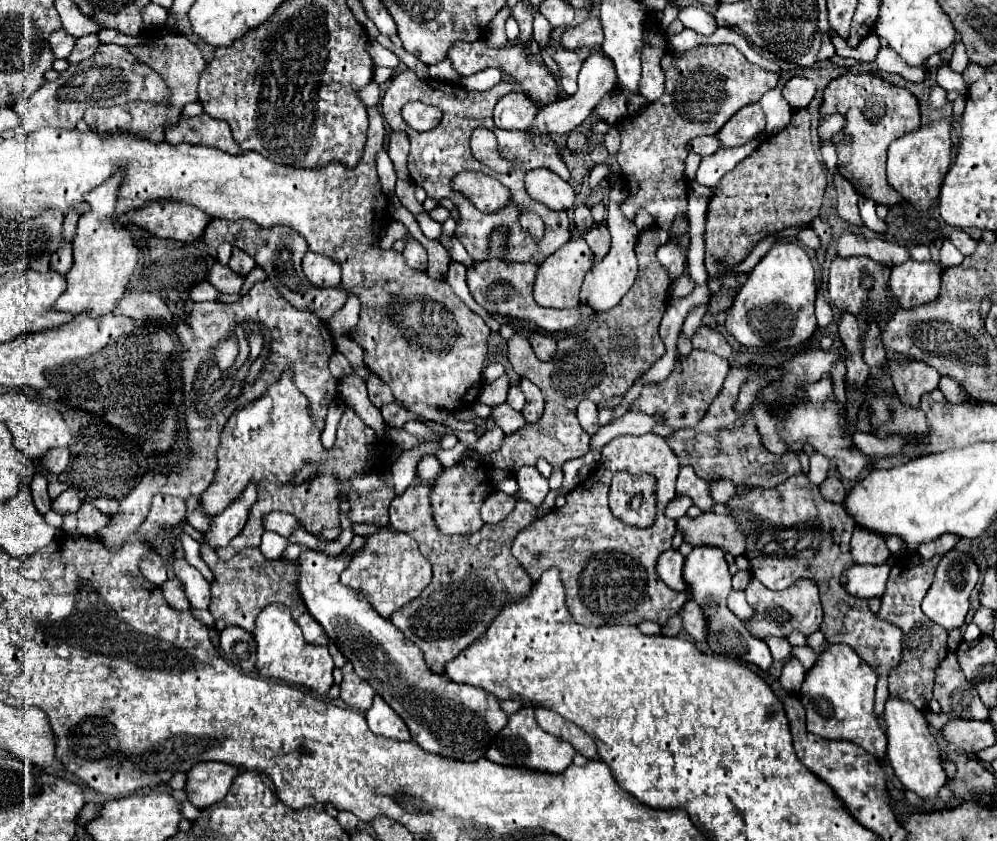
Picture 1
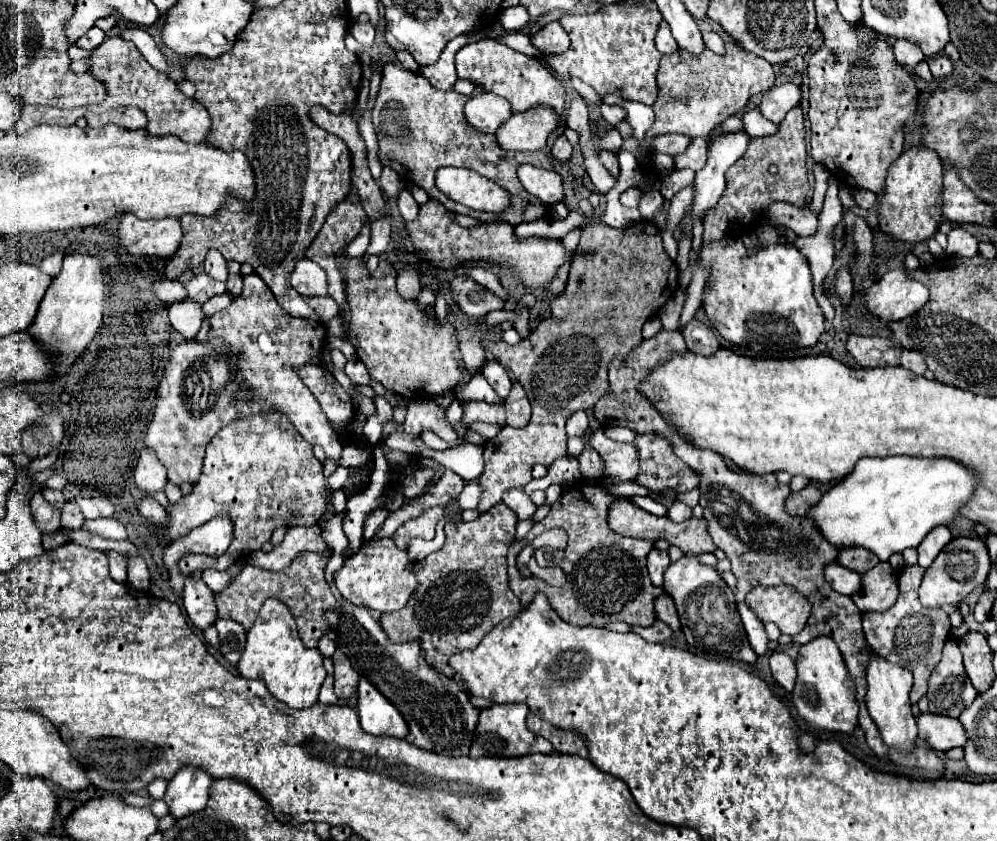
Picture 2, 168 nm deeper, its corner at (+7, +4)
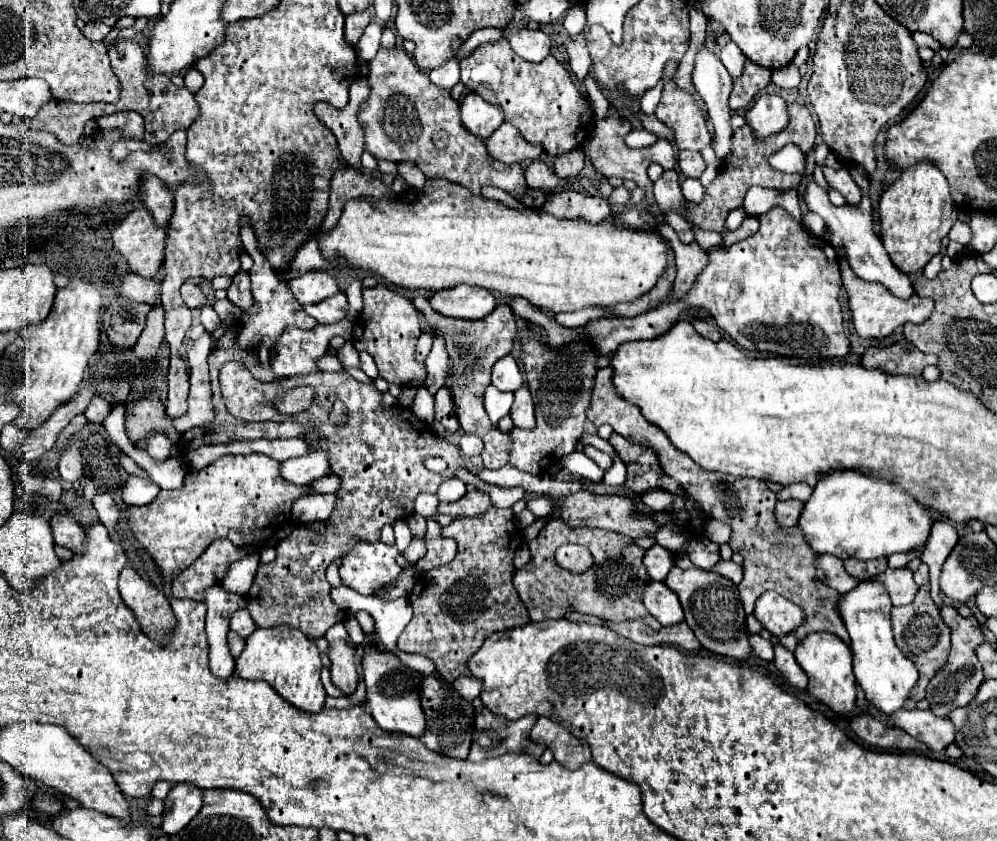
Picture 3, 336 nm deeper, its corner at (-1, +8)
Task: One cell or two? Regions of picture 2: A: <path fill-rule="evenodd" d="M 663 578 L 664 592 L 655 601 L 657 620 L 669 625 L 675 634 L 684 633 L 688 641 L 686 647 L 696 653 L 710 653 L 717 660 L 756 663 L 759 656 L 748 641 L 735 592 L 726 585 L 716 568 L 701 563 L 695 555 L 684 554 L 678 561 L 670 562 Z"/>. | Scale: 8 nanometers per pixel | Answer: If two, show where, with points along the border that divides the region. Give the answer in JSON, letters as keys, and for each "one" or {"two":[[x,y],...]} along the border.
{"A":{"two":[[664,592],[673,601],[680,623],[680,632]]}}

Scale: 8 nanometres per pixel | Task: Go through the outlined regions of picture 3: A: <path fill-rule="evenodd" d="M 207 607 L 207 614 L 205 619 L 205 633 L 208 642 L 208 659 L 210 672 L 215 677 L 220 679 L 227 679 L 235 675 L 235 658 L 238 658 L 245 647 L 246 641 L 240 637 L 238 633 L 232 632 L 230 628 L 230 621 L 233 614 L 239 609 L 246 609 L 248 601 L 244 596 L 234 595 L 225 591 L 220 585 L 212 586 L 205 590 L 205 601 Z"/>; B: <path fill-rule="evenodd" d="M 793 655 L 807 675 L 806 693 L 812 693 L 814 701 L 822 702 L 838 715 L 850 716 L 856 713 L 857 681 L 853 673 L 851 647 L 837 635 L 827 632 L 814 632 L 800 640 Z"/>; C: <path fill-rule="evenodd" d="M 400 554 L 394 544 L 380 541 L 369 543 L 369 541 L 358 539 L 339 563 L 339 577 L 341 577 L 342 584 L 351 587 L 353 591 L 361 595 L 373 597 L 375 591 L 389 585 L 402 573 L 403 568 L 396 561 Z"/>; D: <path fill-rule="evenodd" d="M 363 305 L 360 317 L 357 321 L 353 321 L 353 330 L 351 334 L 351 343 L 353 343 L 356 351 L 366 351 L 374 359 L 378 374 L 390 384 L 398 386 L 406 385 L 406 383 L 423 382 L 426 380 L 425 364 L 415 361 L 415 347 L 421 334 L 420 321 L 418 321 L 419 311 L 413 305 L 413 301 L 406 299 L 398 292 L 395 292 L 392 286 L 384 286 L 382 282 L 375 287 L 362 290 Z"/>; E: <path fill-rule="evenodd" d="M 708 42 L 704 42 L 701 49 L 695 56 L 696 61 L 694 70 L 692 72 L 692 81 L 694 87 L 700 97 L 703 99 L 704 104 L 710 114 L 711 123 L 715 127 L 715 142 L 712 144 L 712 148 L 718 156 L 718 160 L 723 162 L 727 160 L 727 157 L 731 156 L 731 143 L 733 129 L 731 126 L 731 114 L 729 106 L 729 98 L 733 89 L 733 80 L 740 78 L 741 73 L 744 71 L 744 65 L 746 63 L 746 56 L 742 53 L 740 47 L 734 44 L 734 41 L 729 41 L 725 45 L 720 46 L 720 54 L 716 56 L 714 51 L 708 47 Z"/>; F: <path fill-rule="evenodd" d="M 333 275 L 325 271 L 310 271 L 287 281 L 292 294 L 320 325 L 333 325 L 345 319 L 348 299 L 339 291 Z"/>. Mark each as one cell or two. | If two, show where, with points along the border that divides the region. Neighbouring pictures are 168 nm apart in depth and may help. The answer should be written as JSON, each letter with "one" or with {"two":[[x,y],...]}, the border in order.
{"A":{"two":[[231,630],[227,634],[227,647],[229,652],[235,657]]},"B":"one","C":"one","D":"one","E":{"two":[[719,56],[719,60],[732,80]]},"F":{"two":[[339,291],[324,300],[303,306]]}}

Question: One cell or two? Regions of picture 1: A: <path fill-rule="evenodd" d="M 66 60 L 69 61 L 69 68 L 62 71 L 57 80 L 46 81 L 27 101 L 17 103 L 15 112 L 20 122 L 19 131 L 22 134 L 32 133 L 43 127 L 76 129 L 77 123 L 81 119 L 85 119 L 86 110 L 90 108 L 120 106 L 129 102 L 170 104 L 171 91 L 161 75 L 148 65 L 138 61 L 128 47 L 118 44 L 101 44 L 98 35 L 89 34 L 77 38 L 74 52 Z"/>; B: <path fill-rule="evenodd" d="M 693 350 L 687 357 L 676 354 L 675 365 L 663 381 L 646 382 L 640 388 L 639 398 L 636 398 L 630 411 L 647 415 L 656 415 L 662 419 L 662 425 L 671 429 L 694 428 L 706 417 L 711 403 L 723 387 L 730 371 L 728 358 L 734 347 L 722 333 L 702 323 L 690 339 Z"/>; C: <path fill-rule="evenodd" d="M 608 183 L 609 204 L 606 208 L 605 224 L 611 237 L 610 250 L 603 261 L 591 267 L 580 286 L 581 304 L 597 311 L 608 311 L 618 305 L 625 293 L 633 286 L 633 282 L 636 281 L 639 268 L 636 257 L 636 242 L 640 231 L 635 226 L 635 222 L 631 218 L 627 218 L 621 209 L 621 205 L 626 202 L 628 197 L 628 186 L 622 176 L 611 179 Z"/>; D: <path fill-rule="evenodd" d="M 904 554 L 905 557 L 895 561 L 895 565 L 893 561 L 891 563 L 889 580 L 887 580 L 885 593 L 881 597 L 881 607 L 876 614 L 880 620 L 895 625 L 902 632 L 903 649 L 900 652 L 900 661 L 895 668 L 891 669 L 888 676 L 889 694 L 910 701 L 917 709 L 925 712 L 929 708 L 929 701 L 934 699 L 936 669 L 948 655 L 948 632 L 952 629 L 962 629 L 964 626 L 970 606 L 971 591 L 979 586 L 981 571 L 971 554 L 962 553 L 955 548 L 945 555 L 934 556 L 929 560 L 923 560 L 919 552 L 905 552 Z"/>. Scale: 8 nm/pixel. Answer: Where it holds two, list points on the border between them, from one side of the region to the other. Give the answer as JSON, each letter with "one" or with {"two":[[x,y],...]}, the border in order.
{"A":{"two":[[101,44],[91,56],[69,64]]},"B":{"two":[[693,349],[707,349],[727,359]]},"C":"one","D":{"two":[[941,556],[934,570],[932,580],[922,598],[920,607],[936,624],[948,631]]}}

